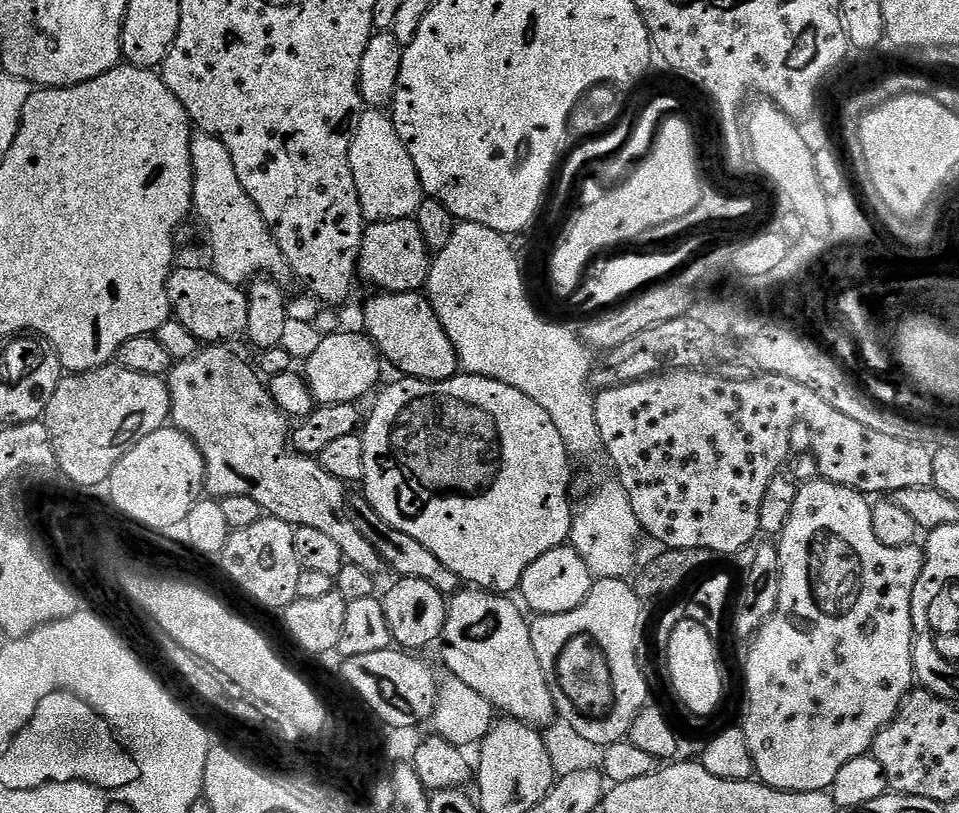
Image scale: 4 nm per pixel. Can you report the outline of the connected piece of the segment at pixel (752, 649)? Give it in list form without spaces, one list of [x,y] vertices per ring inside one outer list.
[[[823,478],[809,479],[797,487],[794,508],[790,510],[790,518],[780,532],[778,547],[782,562],[782,590],[778,590],[778,606],[771,618],[751,637],[749,644],[752,645],[749,646],[748,657],[744,660],[744,737],[746,746],[750,746],[752,751],[759,783],[783,792],[828,792],[834,778],[838,778],[838,770],[842,770],[846,762],[871,753],[876,735],[895,718],[900,703],[913,691],[912,599],[914,586],[922,574],[924,550],[915,543],[901,548],[882,546],[882,542],[874,538],[872,504],[869,497],[865,493],[842,486],[835,480]]]

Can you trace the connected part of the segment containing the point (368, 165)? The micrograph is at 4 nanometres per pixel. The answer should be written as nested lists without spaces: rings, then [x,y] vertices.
[[[365,107],[352,133],[348,165],[354,174],[354,186],[358,190],[365,221],[407,220],[415,217],[426,198],[424,188],[420,185],[414,158],[410,158],[410,150],[402,146],[402,138],[398,138],[398,130],[387,111]]]

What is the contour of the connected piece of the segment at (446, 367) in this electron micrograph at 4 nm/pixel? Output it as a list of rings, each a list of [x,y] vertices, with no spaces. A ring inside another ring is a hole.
[[[420,292],[372,294],[364,308],[363,331],[372,339],[381,357],[397,368],[397,373],[414,380],[449,380],[461,371],[460,359],[434,314],[427,295]]]

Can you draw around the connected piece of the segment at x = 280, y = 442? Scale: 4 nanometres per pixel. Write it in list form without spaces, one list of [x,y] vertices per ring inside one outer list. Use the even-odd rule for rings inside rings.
[[[204,346],[200,351],[195,352],[190,358],[173,363],[171,372],[168,373],[166,379],[168,381],[168,389],[170,390],[170,406],[172,414],[170,417],[171,427],[176,428],[179,432],[184,432],[198,446],[198,450],[204,459],[204,487],[207,495],[212,498],[223,498],[226,496],[245,496],[246,498],[254,498],[254,502],[258,502],[258,506],[267,515],[278,518],[282,522],[292,525],[293,528],[305,528],[311,526],[313,530],[319,530],[322,534],[327,534],[331,540],[342,549],[345,561],[354,566],[362,566],[362,570],[366,570],[371,576],[379,577],[380,571],[385,571],[386,565],[384,559],[378,554],[378,550],[374,550],[374,546],[370,546],[370,542],[366,542],[366,538],[362,538],[358,526],[354,526],[352,521],[352,510],[350,507],[350,492],[343,480],[334,478],[330,474],[326,474],[326,470],[321,466],[319,459],[304,456],[301,452],[297,452],[290,443],[290,420],[289,417],[281,412],[280,408],[275,404],[274,398],[271,396],[269,389],[262,383],[261,377],[258,375],[257,369],[252,364],[248,365],[242,357],[236,352],[231,352],[228,346]]]

